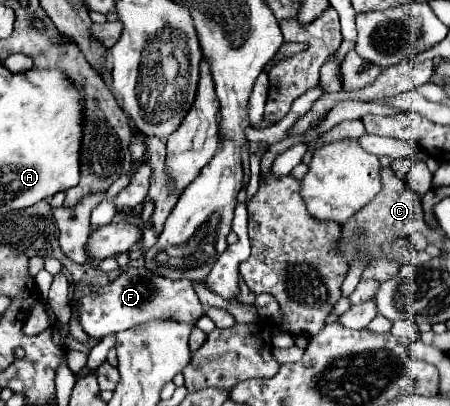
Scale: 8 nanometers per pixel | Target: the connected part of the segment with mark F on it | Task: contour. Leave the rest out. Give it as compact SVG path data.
M130 267L130 271L122 273L116 281L78 299L78 307L74 313L76 313L80 327L90 337L100 339L108 333L132 329L134 325L140 325L140 323L146 323L152 319L174 317L180 321L198 321L198 317L204 315L204 309L202 309L198 295L192 289L192 283L188 279L168 281L164 277L152 275L144 267L140 267L140 269Z

